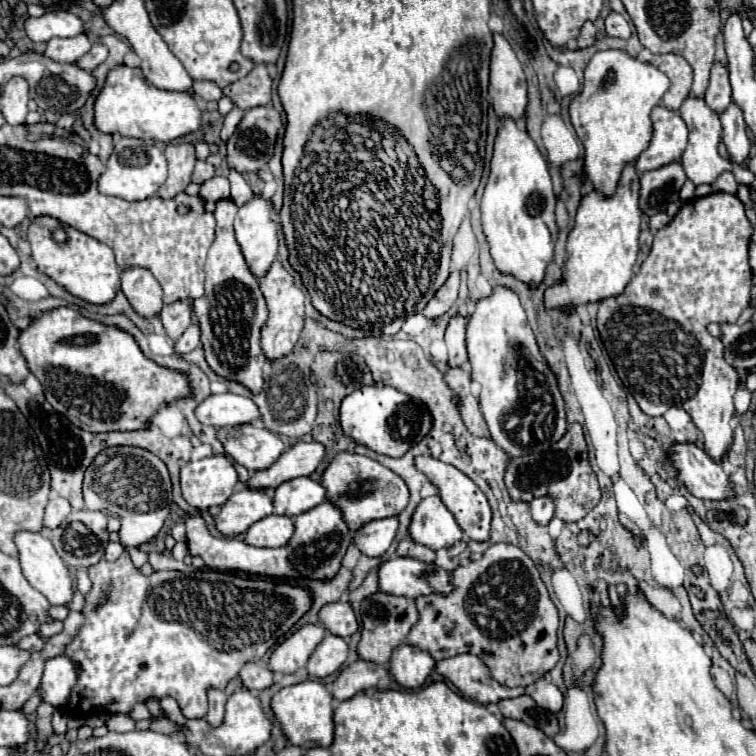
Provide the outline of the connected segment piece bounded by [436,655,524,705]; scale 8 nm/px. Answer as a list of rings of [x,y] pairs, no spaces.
[[[456,655],[436,663],[436,673],[452,681],[466,697],[488,705],[524,693],[522,687],[506,687],[494,681],[488,665],[476,655]]]

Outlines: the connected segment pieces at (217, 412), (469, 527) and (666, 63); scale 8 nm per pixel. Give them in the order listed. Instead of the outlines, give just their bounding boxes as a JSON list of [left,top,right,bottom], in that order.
[[196,393,262,427],[416,455,492,541],[650,55,694,111]]

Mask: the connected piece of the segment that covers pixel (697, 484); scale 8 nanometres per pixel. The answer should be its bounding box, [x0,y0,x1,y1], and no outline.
[672,443,734,501]

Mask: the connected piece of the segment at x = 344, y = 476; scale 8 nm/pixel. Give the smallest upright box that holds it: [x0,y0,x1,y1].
[322,453,408,531]

